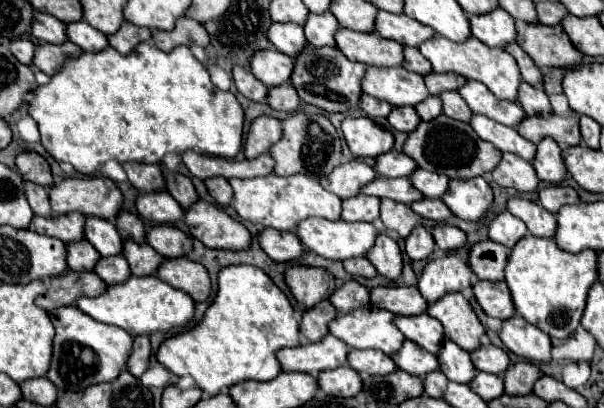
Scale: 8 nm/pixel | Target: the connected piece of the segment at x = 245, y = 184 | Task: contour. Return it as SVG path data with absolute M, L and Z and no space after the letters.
M275 173L257 179L229 179L233 187L231 207L239 213L239 217L279 231L295 231L297 223L307 217L323 217L329 221L337 221L341 217L341 199L321 187L321 183L309 175L293 175L279 177Z

